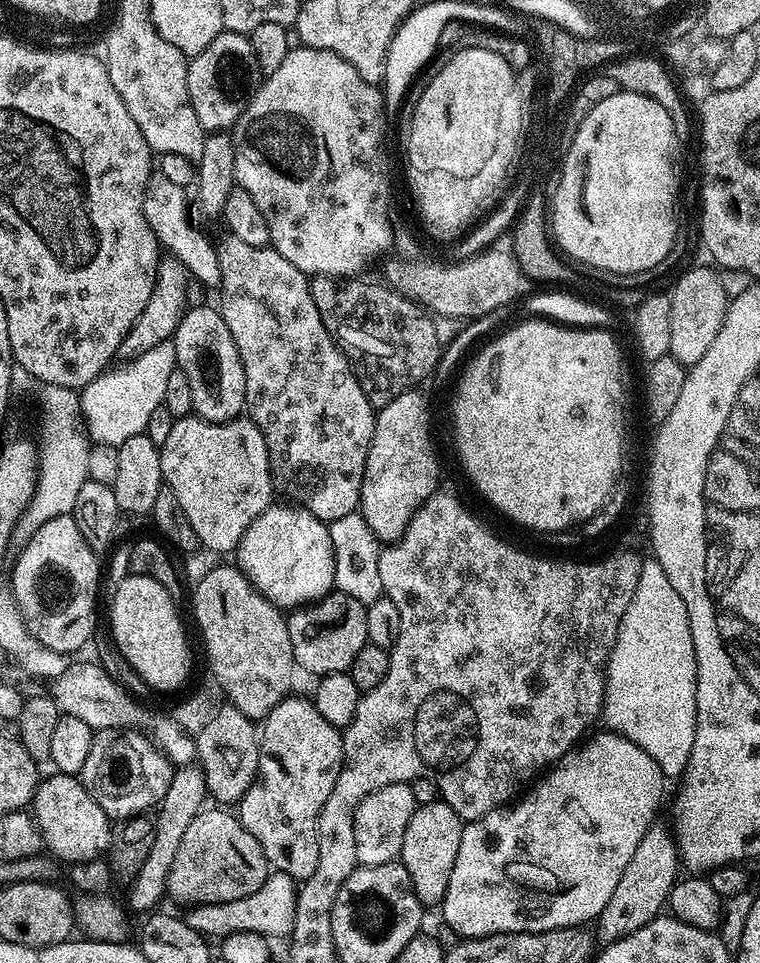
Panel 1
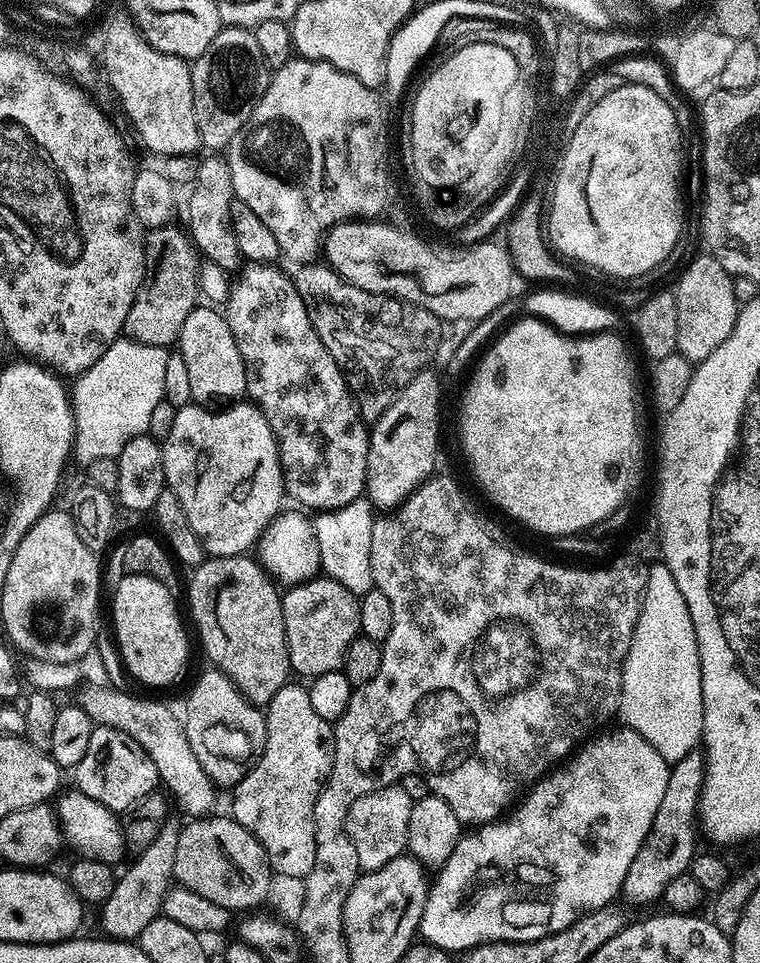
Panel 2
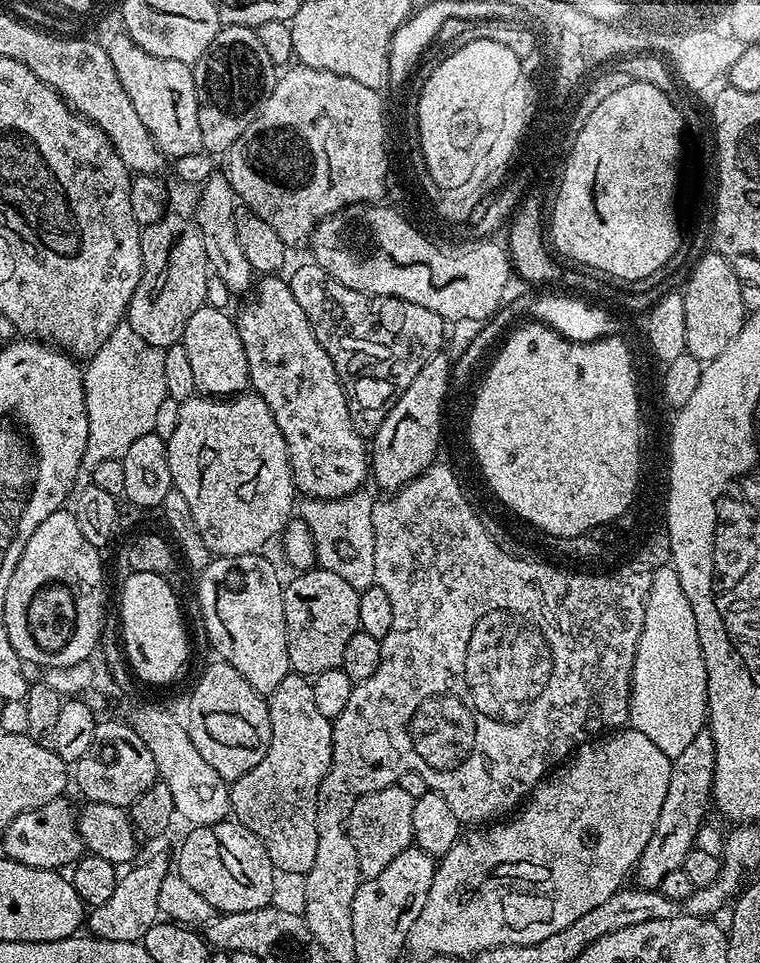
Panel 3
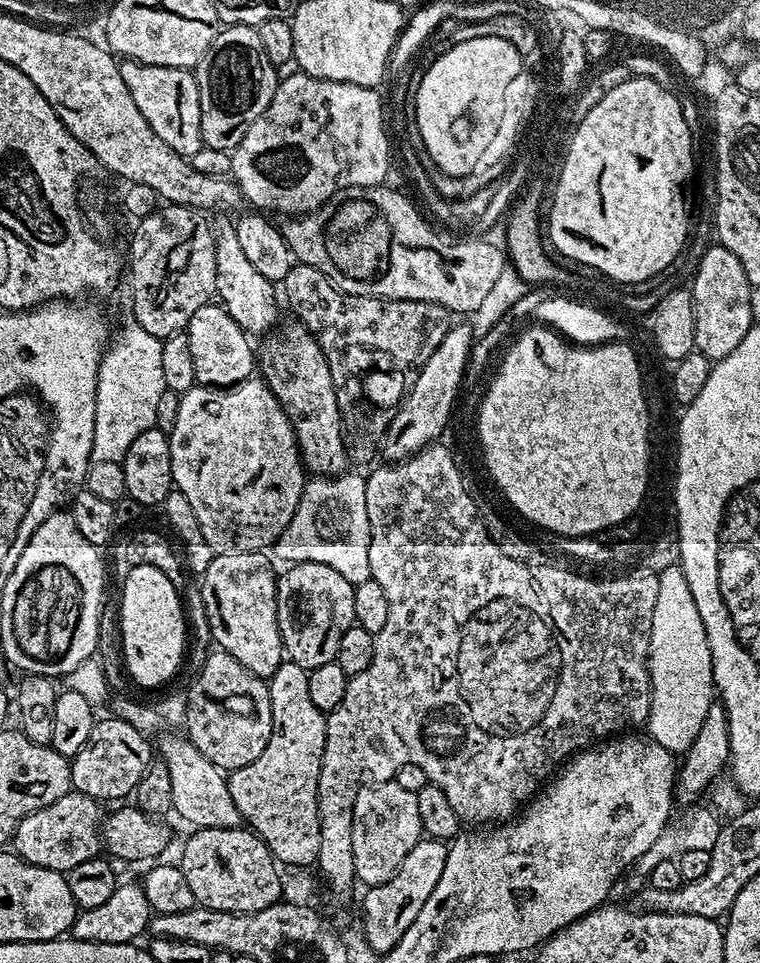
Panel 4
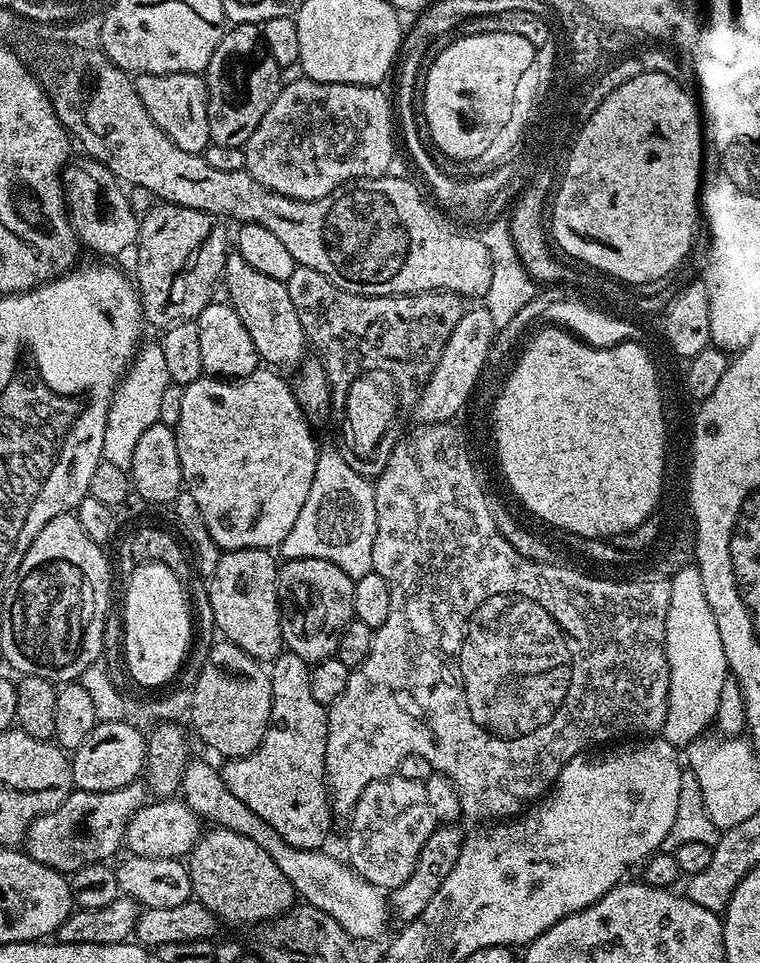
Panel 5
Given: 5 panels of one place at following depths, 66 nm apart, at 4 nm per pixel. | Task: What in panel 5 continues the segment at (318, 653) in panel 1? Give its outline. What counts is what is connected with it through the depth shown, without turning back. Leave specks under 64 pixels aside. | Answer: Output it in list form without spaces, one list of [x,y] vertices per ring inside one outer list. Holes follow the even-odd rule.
[[[303,556],[297,560],[284,560],[276,573],[276,589],[280,603],[280,629],[284,639],[284,648],[298,654],[298,658],[309,662],[319,662],[335,657],[338,638],[342,638],[342,630],[352,619],[354,606],[354,580],[344,573],[334,562],[326,562],[322,558]]]

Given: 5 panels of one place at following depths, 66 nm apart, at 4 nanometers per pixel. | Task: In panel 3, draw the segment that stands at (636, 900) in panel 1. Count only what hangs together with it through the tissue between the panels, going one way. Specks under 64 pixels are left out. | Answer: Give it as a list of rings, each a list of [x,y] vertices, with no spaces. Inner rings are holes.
[[[707,730],[700,732],[682,754],[672,757],[670,786],[666,786],[662,811],[658,813],[658,822],[654,822],[654,834],[650,834],[650,842],[646,842],[646,850],[642,850],[634,869],[634,880],[636,876],[635,883],[639,887],[659,889],[666,874],[684,867],[686,854],[694,847],[700,827],[705,823],[704,811],[710,808],[715,769],[714,738]]]

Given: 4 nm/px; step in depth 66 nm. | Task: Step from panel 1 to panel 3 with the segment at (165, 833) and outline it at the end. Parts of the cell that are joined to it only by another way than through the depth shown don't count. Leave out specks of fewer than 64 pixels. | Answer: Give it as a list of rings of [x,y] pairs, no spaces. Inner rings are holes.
[[[156,852],[153,856],[142,860],[135,866],[129,867],[125,871],[129,871],[125,876],[123,873],[117,879],[114,895],[107,902],[102,902],[102,906],[91,909],[87,913],[86,928],[95,939],[135,944],[143,941],[146,930],[150,930],[150,926],[157,924],[158,917],[161,915],[158,893],[162,891],[162,880],[170,874],[170,856],[164,852]]]

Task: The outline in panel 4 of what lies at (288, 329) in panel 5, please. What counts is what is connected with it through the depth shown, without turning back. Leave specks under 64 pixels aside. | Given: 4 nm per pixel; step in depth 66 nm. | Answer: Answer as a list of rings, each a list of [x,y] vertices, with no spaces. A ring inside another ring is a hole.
[[[231,219],[224,220],[214,228],[214,274],[216,275],[216,296],[219,303],[238,322],[243,332],[260,338],[273,331],[281,319],[280,308],[276,305],[278,288],[275,283],[262,274],[246,259],[241,244],[238,242],[235,223]],[[277,319],[277,320],[276,320]],[[256,335],[256,336],[255,336]]]

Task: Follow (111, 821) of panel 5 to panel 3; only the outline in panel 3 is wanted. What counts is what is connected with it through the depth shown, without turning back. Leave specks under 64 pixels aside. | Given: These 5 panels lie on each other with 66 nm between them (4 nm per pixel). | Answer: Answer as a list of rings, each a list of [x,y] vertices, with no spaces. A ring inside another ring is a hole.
[[[61,798],[46,802],[46,806],[38,806],[34,810],[26,810],[18,814],[2,833],[4,839],[3,855],[10,860],[22,862],[22,866],[35,868],[51,868],[64,870],[76,863],[85,855],[86,849],[80,832],[76,829],[74,808],[67,804],[67,799]]]

